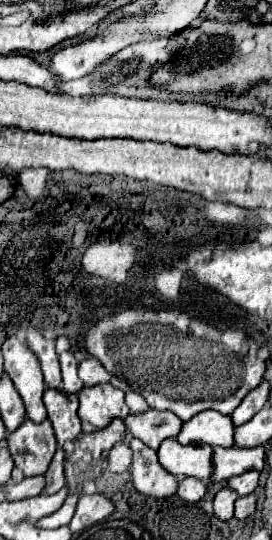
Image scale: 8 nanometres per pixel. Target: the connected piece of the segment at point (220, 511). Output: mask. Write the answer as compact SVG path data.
M222 488L214 498L214 516L222 522L228 522L230 518L234 518L234 500L236 498L238 498L236 492Z

